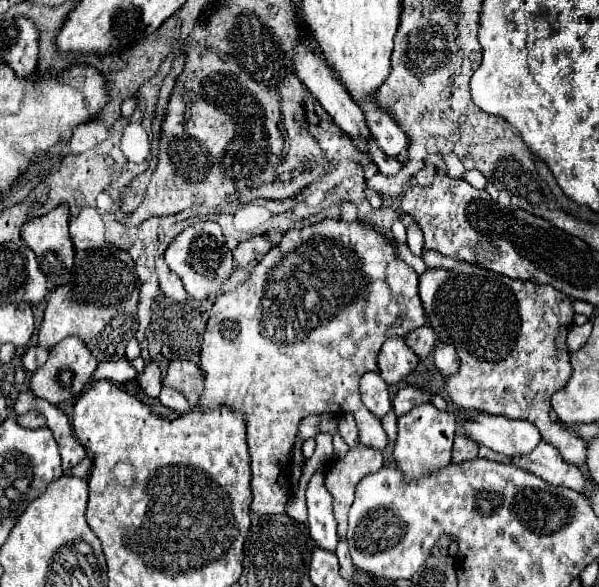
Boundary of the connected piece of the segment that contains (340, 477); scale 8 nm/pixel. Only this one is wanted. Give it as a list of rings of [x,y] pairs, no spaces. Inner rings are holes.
[[[359,445],[349,449],[345,457],[335,459],[325,473],[325,487],[333,497],[333,515],[337,521],[339,537],[347,531],[347,511],[353,503],[357,483],[383,467],[383,455],[379,449]]]

